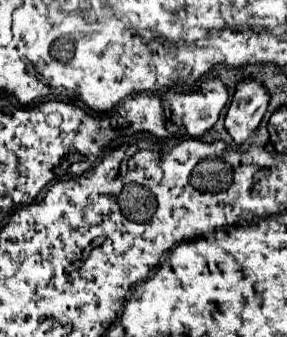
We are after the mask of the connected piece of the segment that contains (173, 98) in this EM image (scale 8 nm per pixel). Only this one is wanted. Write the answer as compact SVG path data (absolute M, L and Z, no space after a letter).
M218 78L202 82L194 92L169 93L166 97L172 120L182 124L186 134L192 138L200 138L206 130L210 130L228 102L226 86Z

